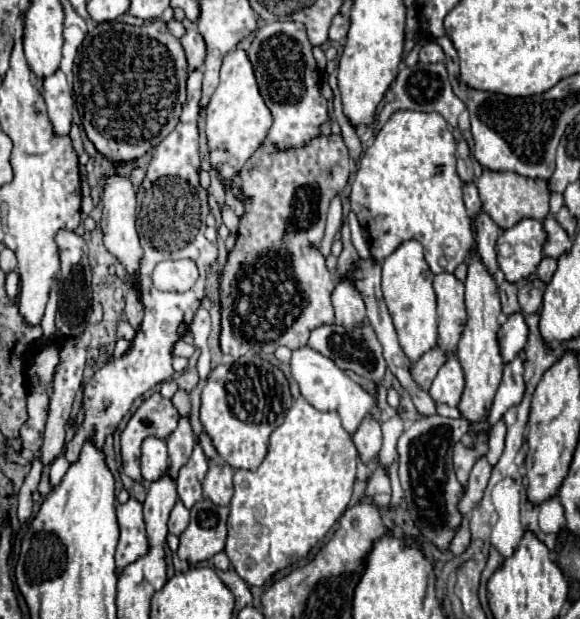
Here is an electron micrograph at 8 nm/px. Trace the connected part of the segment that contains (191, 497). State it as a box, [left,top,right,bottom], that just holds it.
[178,445,208,509]

